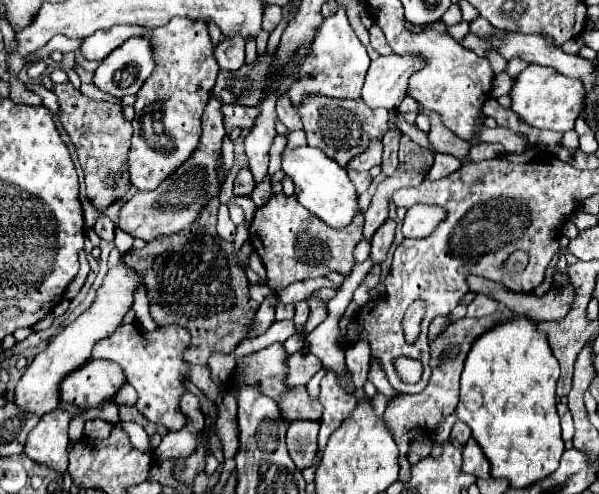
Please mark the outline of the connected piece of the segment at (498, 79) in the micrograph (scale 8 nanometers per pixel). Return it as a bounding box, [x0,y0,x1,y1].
[492,71,512,97]

